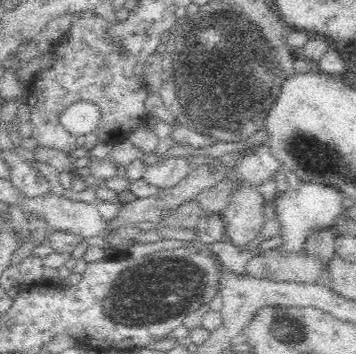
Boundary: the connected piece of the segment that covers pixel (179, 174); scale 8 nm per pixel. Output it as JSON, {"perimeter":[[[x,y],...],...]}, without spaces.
{"perimeter":[[[179,157],[160,160],[157,165],[145,166],[141,179],[147,185],[153,185],[161,190],[179,184],[188,176],[188,164]]]}

